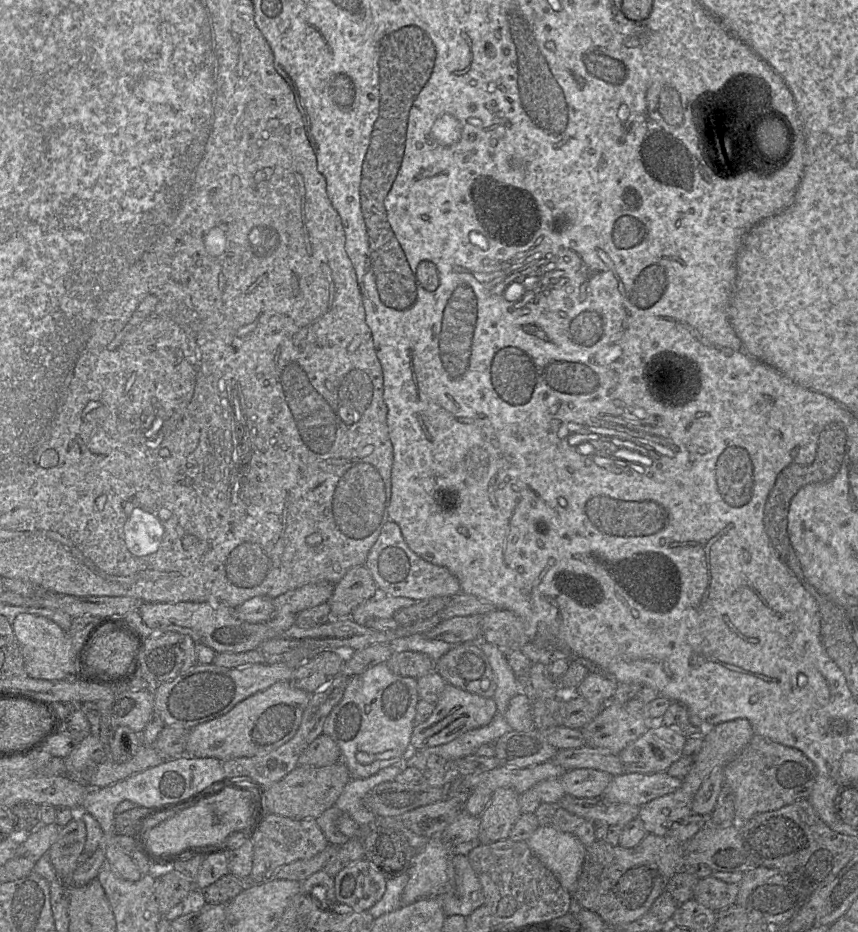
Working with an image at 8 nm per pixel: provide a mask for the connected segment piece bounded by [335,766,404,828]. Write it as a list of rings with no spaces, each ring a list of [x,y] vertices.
[[[390,766],[368,778],[351,778],[337,799],[335,807],[350,815],[361,828],[378,826],[378,817],[364,807],[363,797],[375,786],[394,781],[403,768],[404,766]]]

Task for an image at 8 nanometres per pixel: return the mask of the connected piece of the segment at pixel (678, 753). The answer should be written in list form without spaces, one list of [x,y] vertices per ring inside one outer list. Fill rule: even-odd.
[[[656,723],[619,752],[626,773],[654,774],[667,769],[683,756],[687,738]]]

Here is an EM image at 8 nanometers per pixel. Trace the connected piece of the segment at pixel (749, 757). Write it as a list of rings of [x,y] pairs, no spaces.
[[[754,735],[746,747],[724,766],[724,778],[724,784],[733,790],[735,796],[736,820],[746,822],[757,814],[807,799],[815,782],[816,768],[800,750]]]

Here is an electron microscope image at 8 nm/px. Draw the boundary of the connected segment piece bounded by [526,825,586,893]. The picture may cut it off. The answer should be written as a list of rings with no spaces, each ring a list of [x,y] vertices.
[[[551,825],[538,827],[526,842],[561,886],[572,893],[585,858],[586,847],[582,842]]]

